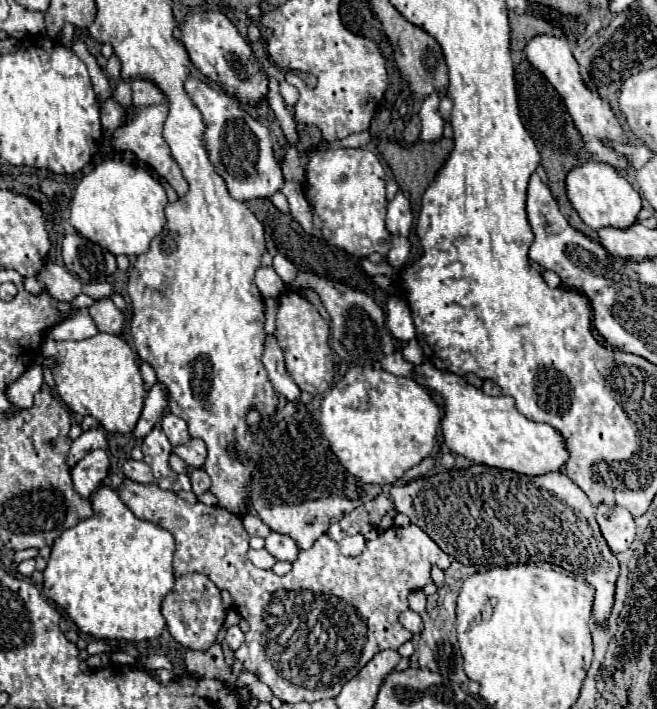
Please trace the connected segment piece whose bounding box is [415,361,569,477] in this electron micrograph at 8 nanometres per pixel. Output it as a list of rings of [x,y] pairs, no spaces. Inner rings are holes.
[[[423,361],[415,369],[419,369],[415,381],[427,391],[435,391],[443,397],[445,415],[441,419],[441,431],[445,445],[453,453],[487,467],[507,469],[529,477],[563,469],[569,457],[563,435],[547,423],[535,423],[523,417],[517,411],[513,397],[489,397],[481,389],[469,385],[463,377],[439,371],[429,361]]]

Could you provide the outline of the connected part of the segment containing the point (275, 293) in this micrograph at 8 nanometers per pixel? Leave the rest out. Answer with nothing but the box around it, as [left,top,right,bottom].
[255,267,285,299]

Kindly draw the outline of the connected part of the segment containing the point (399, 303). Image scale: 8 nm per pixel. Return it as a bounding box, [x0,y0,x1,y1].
[387,299,417,341]

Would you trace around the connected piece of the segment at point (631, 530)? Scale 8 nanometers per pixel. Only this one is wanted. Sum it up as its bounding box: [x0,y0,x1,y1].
[597,505,635,553]

